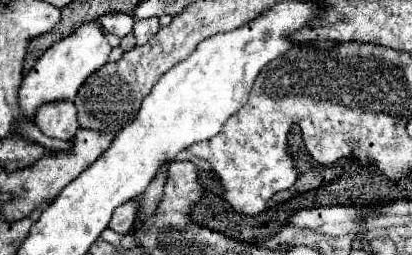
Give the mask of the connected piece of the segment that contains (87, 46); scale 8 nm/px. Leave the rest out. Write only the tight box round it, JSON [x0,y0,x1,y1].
[19,22,111,120]

